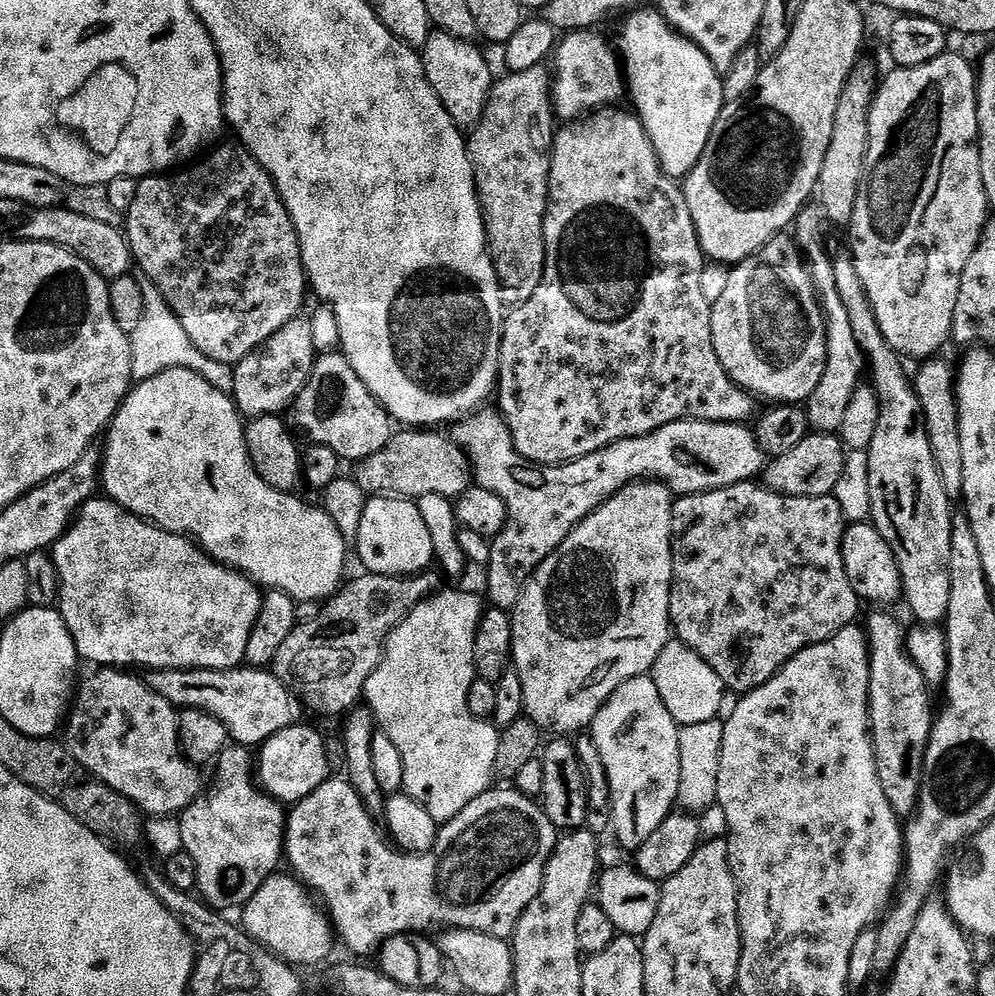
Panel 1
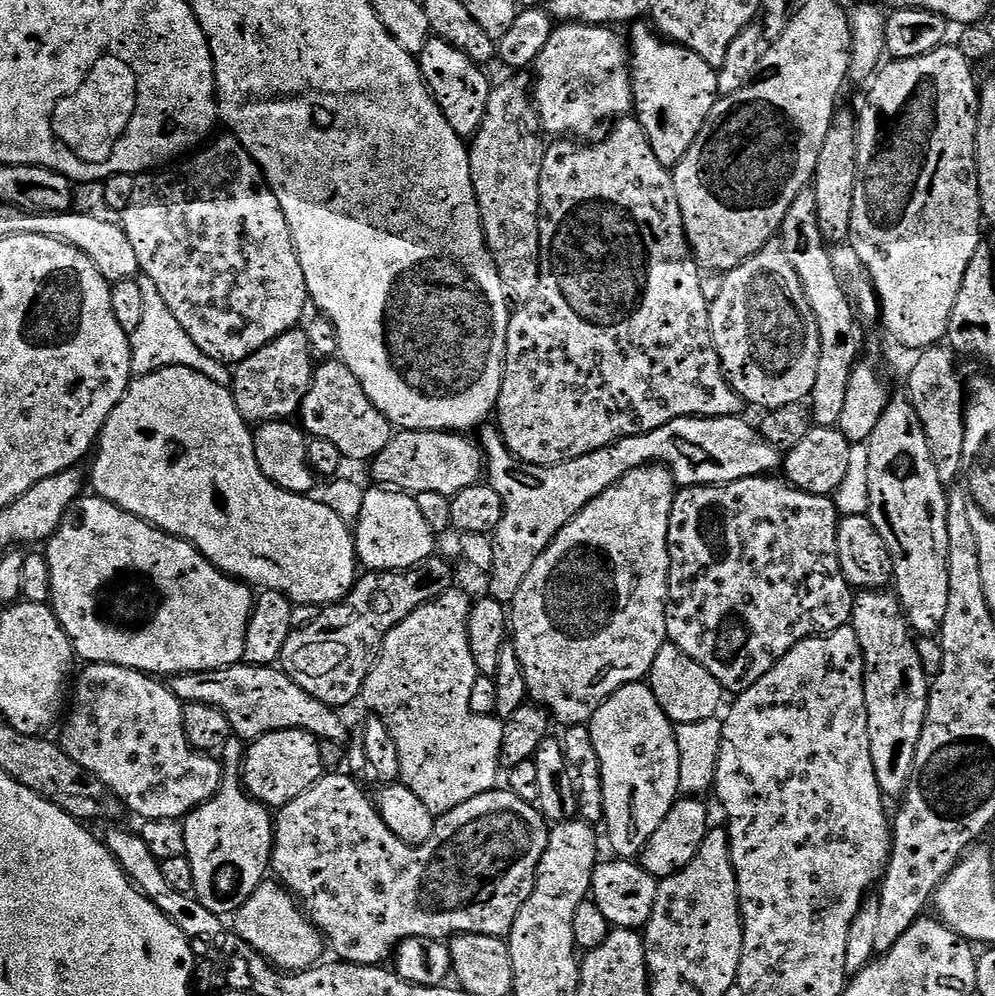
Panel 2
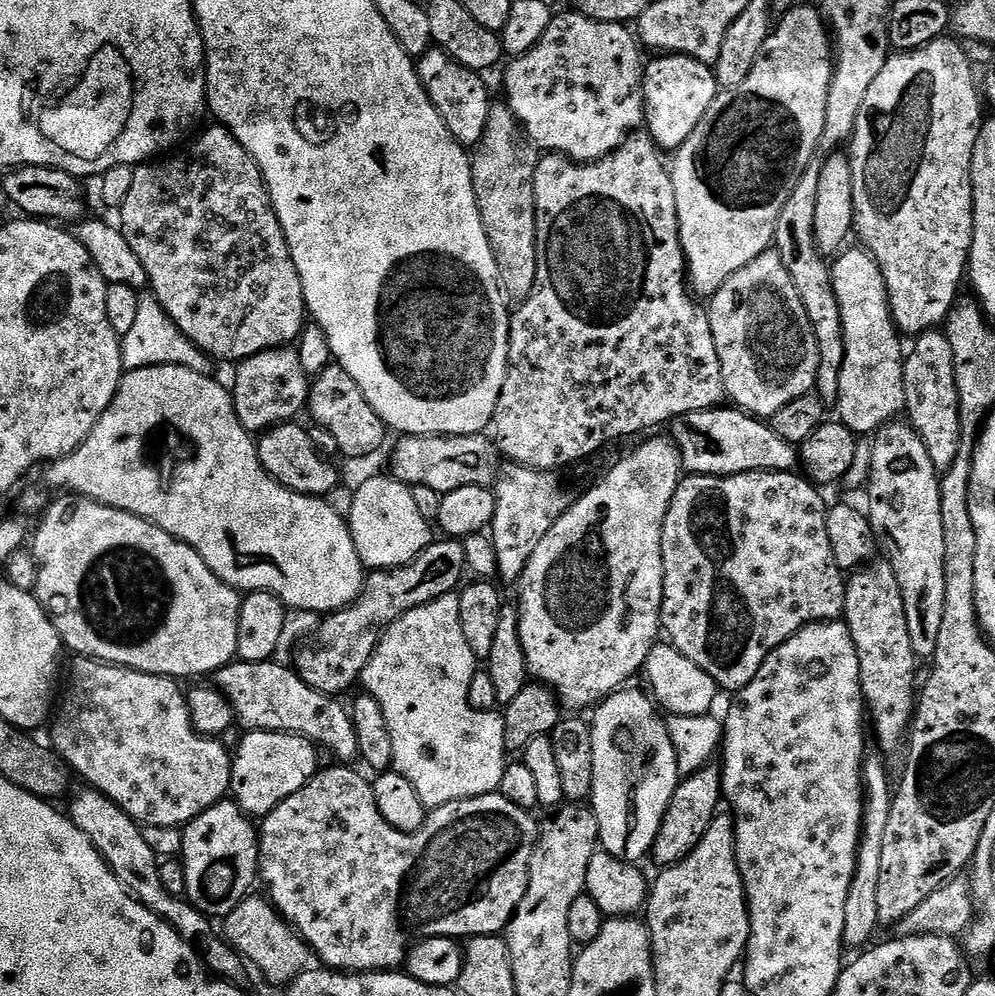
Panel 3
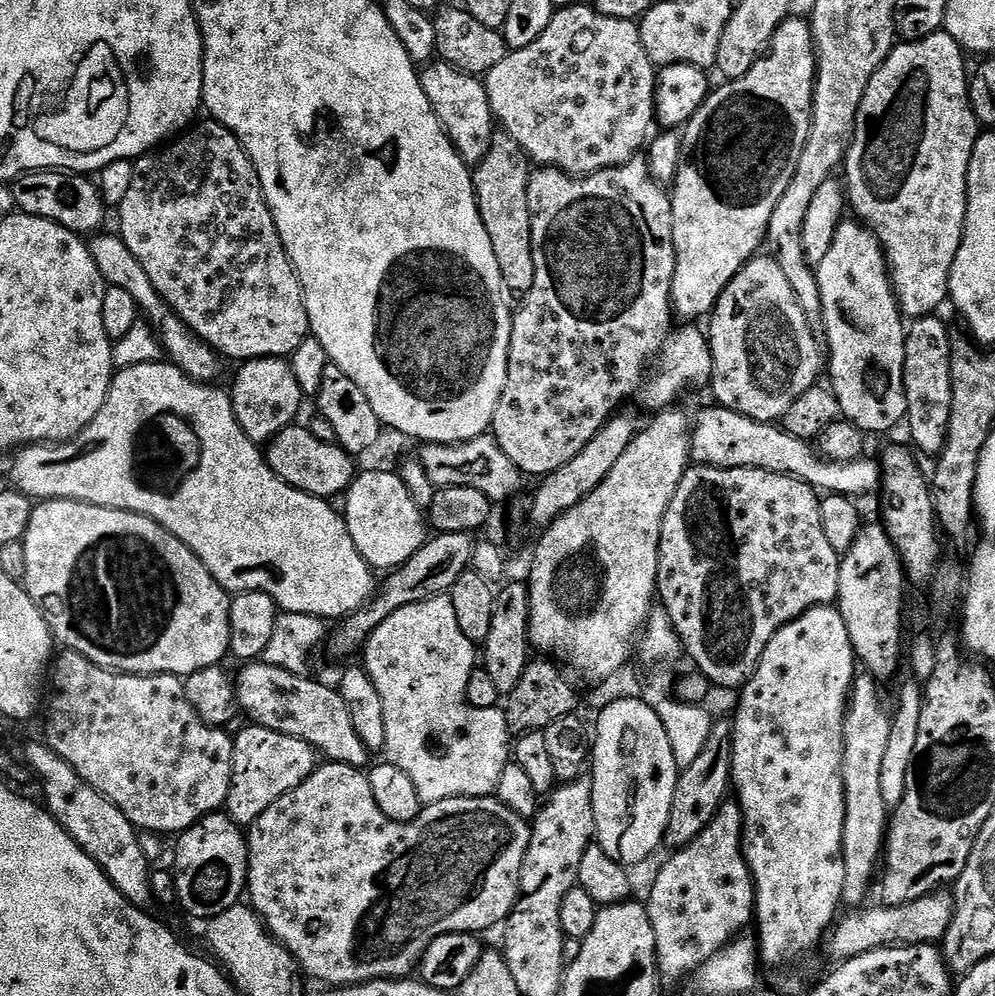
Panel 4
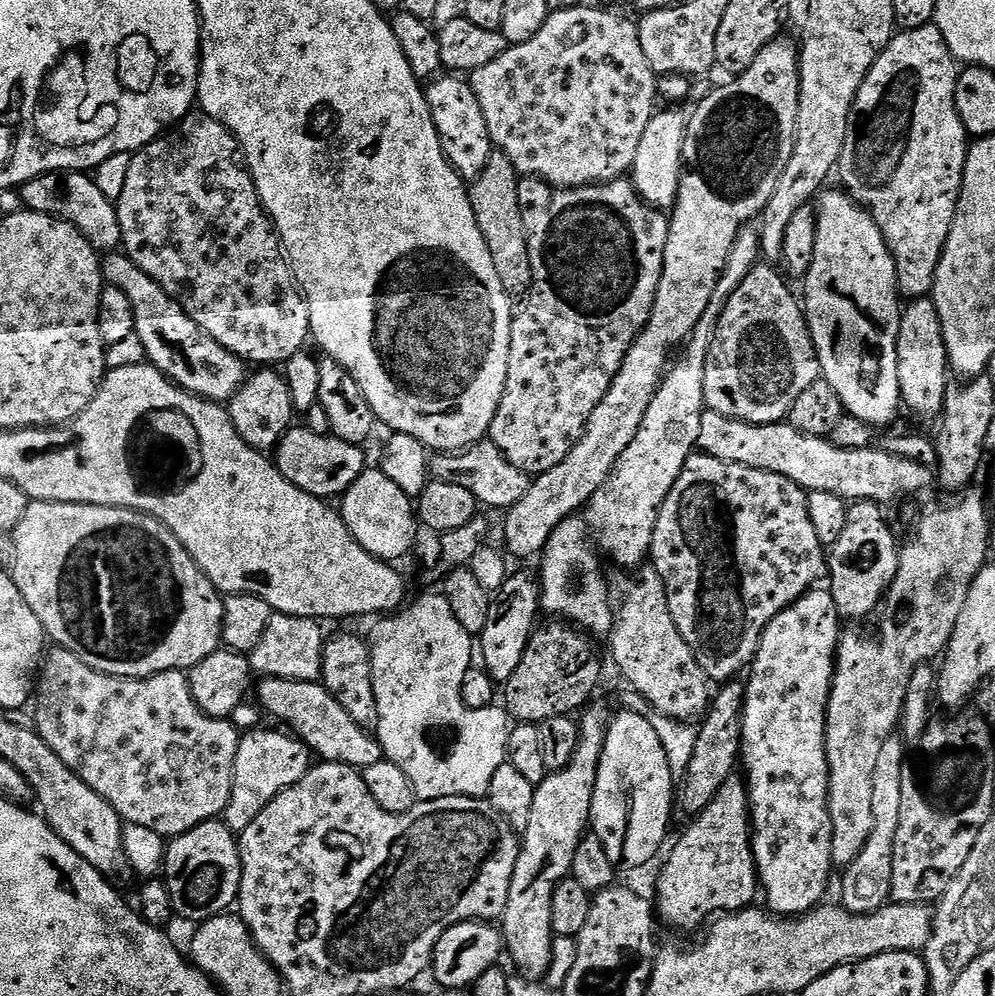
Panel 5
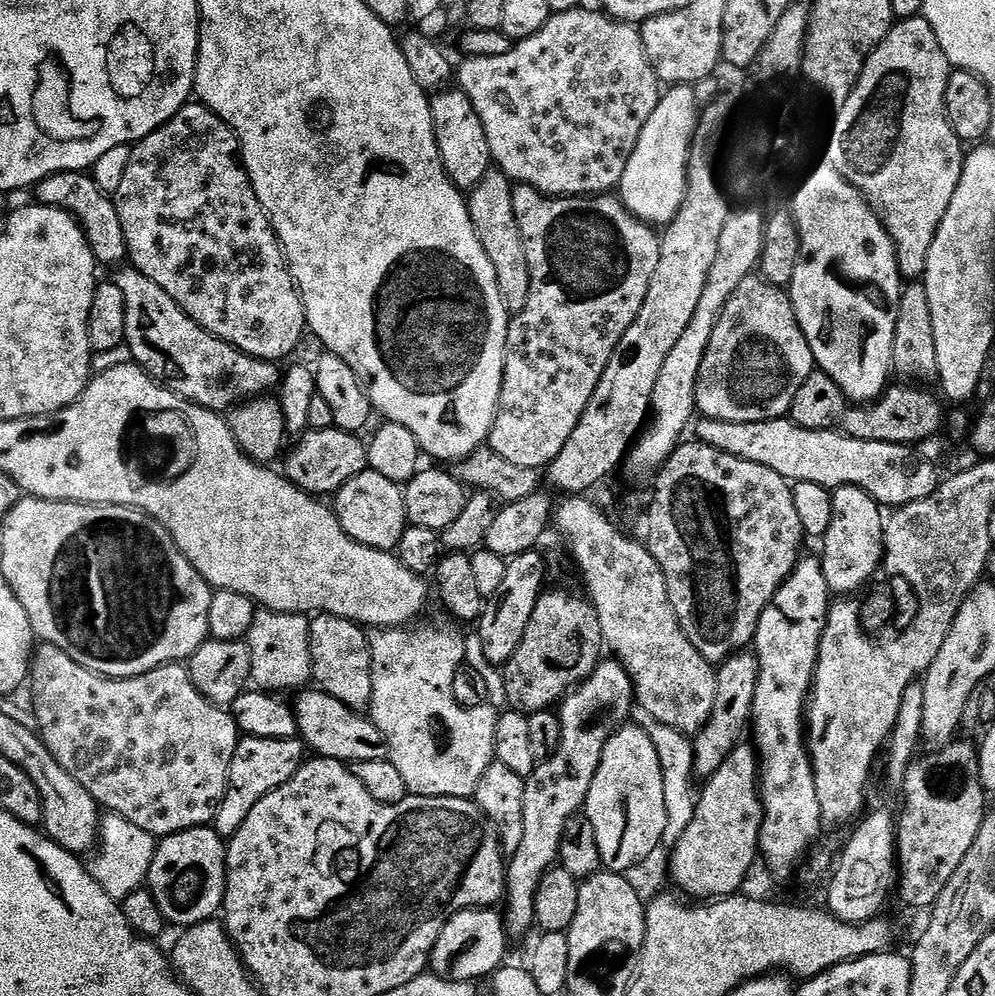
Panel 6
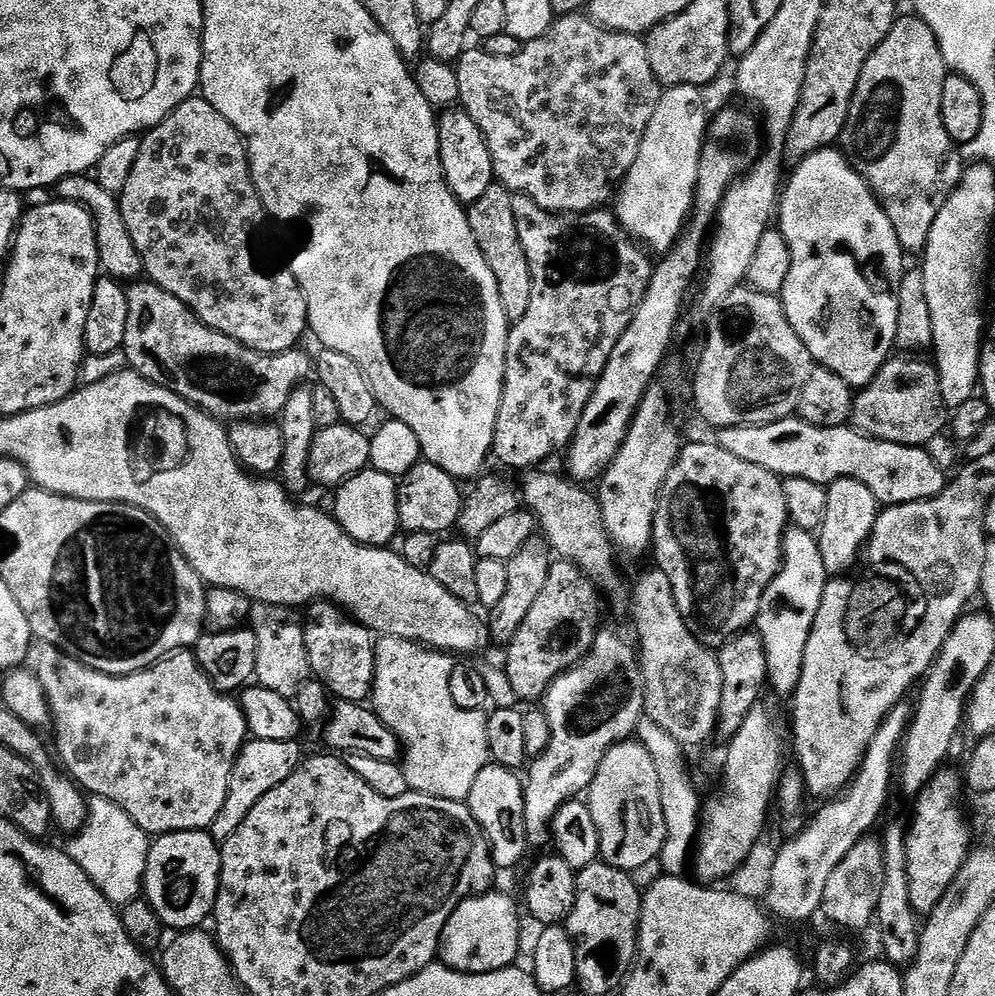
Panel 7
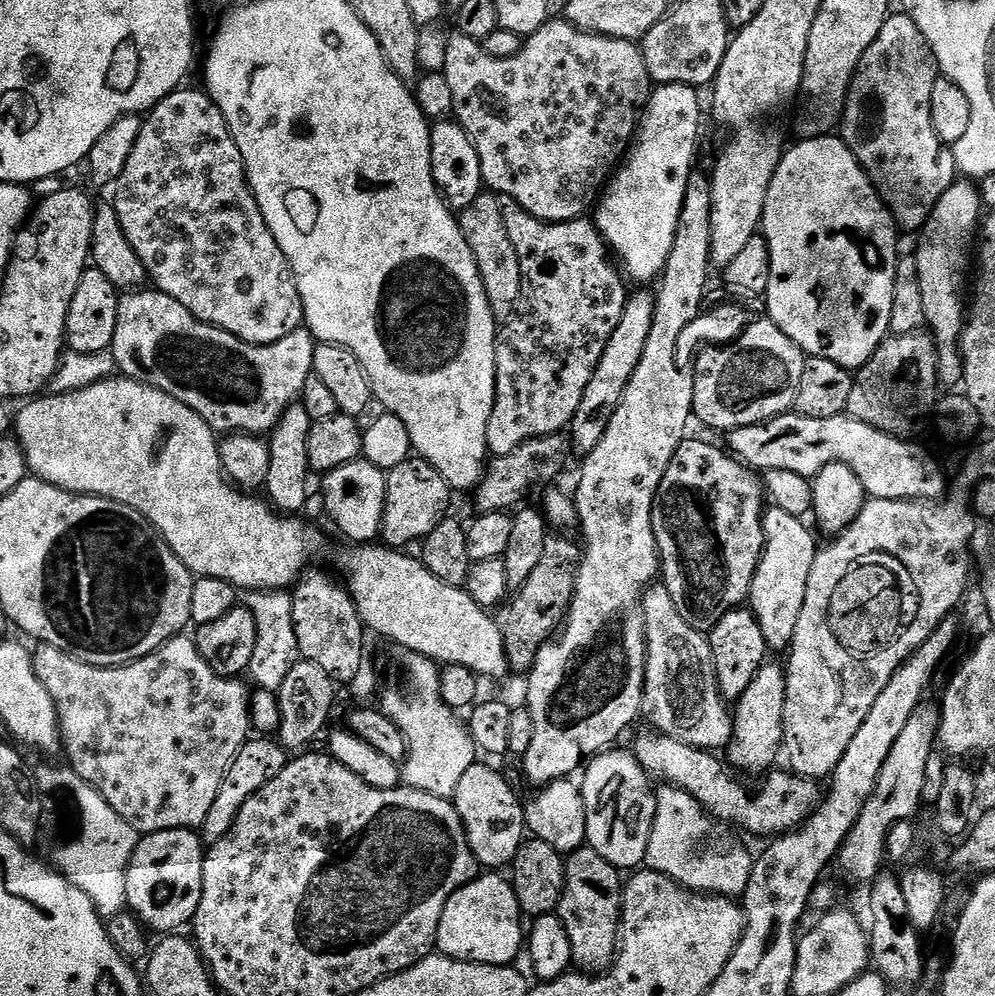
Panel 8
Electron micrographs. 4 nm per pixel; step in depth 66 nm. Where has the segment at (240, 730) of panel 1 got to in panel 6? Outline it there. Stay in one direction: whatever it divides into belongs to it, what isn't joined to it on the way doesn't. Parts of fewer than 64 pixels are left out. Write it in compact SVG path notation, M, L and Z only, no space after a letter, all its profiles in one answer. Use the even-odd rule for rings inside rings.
M304 690L294 703L294 711L299 728L299 739L303 740L309 749L312 748L317 757L326 760L338 760L349 766L362 762L378 762L388 759L388 743L374 726L367 715L350 710L350 706L342 706L338 698L330 698L330 694L313 690Z

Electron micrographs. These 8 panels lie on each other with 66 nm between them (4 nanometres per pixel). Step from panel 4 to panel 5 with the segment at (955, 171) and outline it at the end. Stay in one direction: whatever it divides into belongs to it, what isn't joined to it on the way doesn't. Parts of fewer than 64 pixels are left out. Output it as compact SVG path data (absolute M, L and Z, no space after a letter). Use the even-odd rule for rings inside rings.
M931 22L917 29L900 30L892 37L882 50L882 54L870 66L862 86L852 103L852 113L848 119L848 129L846 130L846 142L842 146L840 163L838 165L838 176L844 179L843 187L849 196L865 208L874 218L878 230L882 230L884 241L888 243L888 249L892 252L892 257L896 263L896 283L900 289L900 295L904 298L924 298L932 291L935 284L935 271L938 270L939 260L942 258L946 238L950 234L950 226L954 222L954 214L958 206L960 197L960 187L964 177L964 167L970 147L970 137L968 131L964 129L962 118L956 109L956 78L958 75L958 61L946 46L946 38L942 38L942 30L938 30L936 23Z

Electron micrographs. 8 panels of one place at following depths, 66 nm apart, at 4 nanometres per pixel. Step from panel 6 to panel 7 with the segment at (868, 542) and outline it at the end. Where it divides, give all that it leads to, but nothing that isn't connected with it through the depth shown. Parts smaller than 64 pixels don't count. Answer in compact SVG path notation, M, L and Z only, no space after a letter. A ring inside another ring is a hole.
M842 478L827 485L826 510L818 529L820 553L824 569L830 574L844 574L856 560L856 555L867 545L876 525L878 502L862 482L854 478Z

